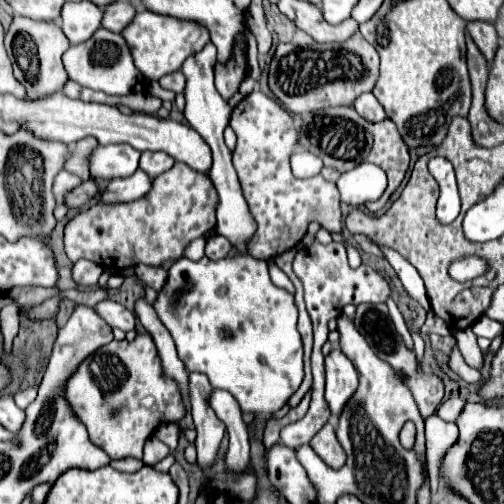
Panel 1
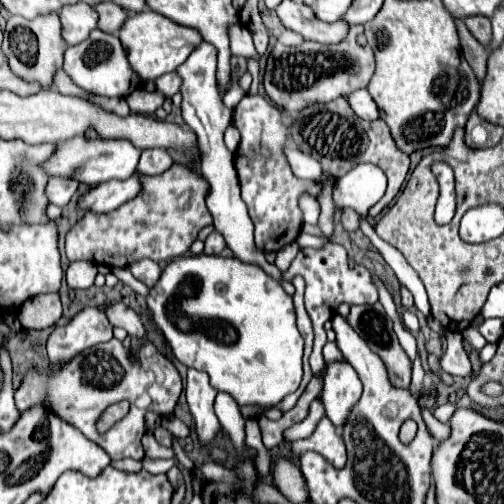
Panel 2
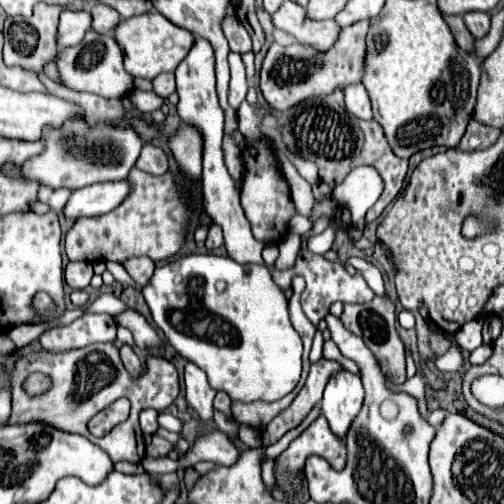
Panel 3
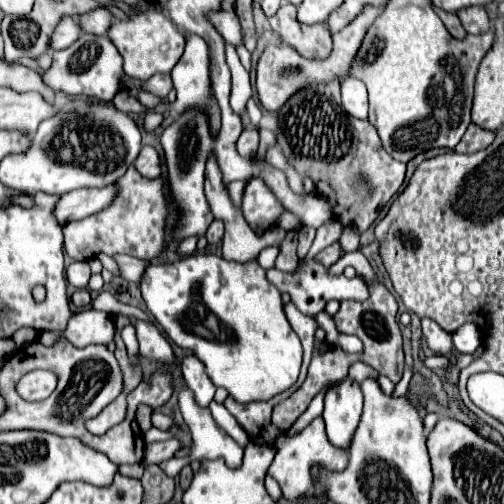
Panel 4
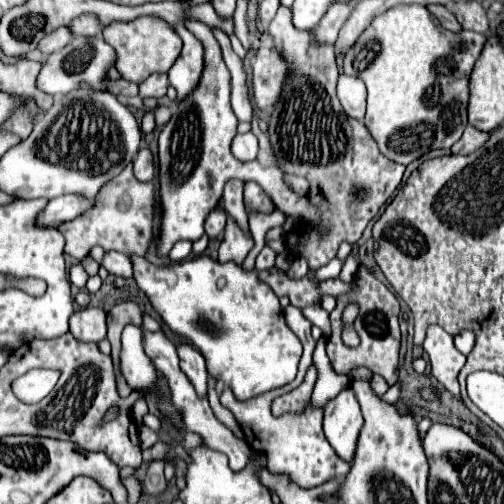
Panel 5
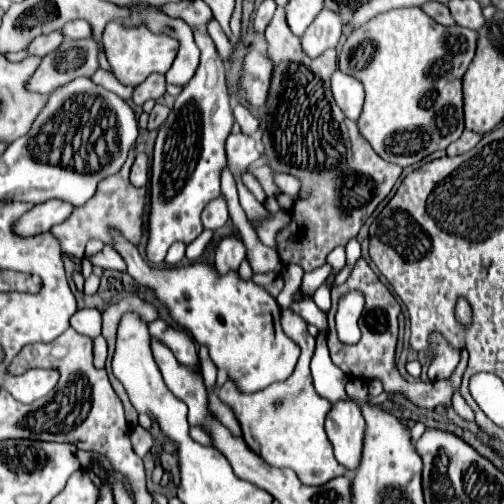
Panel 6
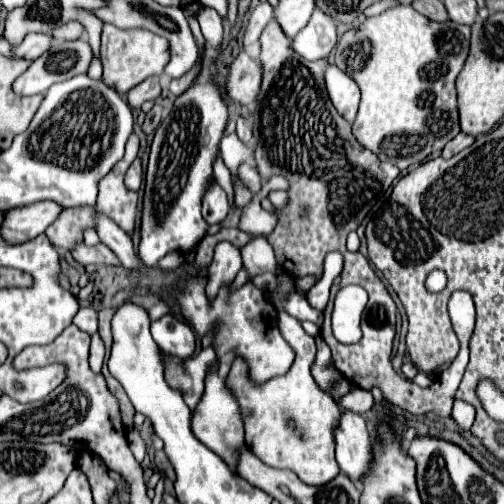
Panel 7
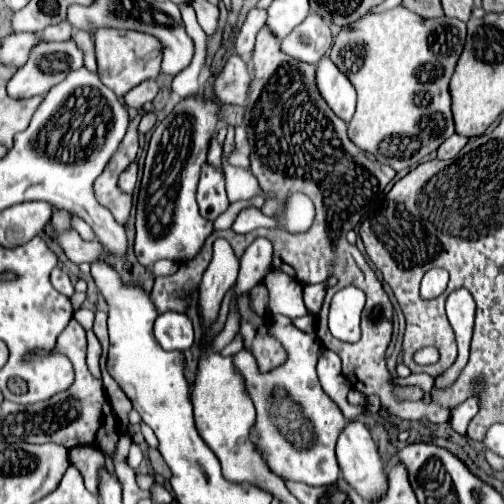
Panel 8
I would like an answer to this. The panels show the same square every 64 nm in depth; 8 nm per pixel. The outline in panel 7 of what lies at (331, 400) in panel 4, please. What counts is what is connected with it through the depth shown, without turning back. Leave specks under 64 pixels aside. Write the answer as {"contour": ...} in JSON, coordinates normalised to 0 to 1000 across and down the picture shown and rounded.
{"contour":[[[679,817],[675,845],[667,853],[667,913],[675,933],[702,952],[702,960],[714,960],[738,925],[738,869],[726,853],[726,833],[706,817]]]}

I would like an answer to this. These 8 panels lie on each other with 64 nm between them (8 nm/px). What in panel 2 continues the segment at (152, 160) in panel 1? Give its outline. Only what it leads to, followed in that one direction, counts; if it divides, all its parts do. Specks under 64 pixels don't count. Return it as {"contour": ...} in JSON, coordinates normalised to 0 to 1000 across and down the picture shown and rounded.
{"contour":[[[290,294],[290,298],[282,298],[278,321],[274,321],[274,341],[294,345],[294,349],[310,349],[310,345],[329,341],[337,329],[341,329],[341,313],[329,298]]]}

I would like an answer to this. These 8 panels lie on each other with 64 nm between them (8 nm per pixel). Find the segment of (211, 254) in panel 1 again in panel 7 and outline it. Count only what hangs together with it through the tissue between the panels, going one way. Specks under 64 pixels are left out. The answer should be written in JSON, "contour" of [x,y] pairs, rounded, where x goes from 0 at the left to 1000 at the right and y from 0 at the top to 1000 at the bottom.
{"contour":[[[429,357],[417,361],[417,369],[405,381],[405,397],[401,397],[401,429],[413,444],[433,444],[444,440],[444,433],[452,429],[456,405],[452,405],[452,389],[448,381],[433,369]]]}

